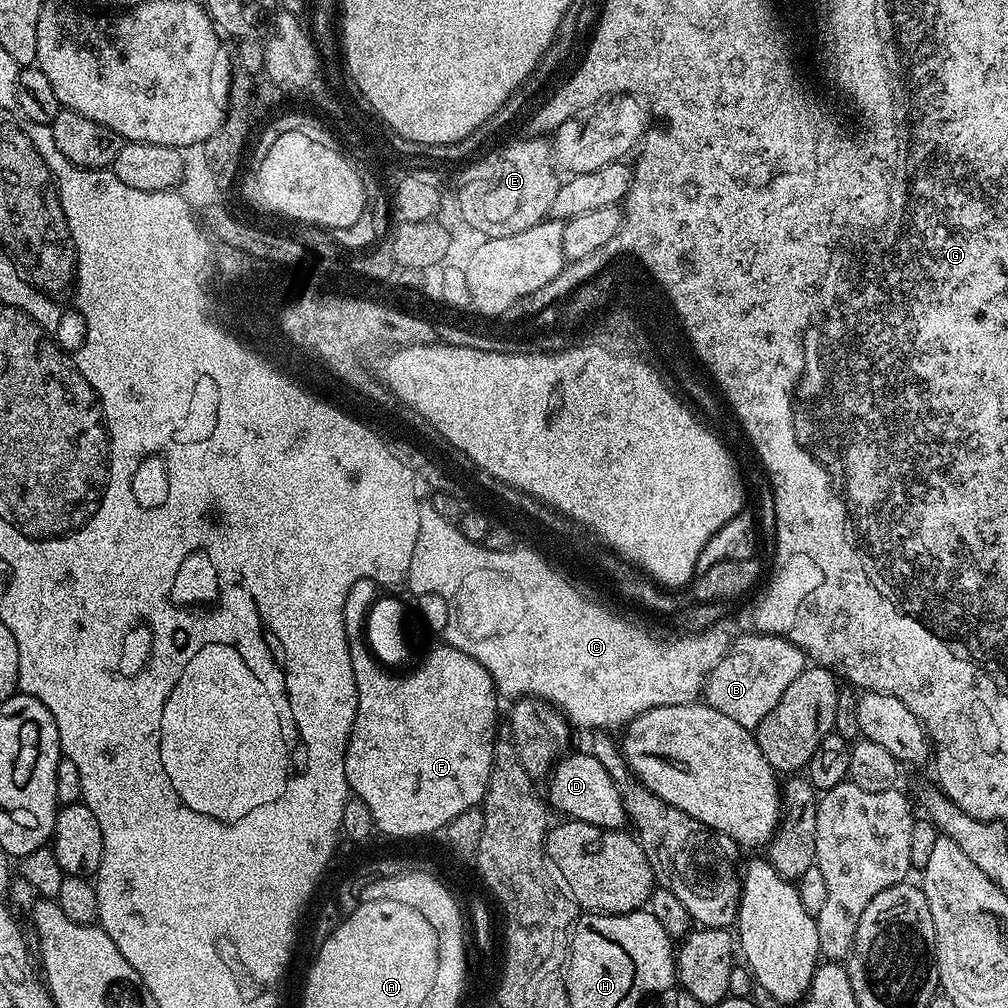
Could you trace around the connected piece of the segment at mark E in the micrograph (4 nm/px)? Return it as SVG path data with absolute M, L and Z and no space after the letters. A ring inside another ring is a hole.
M544 138L521 139L494 149L489 156L470 165L460 176L460 189L456 192L460 216L474 231L481 232L481 237L493 240L506 238L510 234L522 234L522 230L530 230L530 226L541 224L554 206L554 194L558 194L562 180L554 171L552 145Z

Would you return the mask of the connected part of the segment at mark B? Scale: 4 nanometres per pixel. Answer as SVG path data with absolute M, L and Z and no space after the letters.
M751 635L731 641L728 653L705 680L702 696L714 710L726 714L726 718L734 718L738 726L755 730L762 718L778 706L782 694L786 694L786 686L802 674L806 657L801 648L780 636Z

